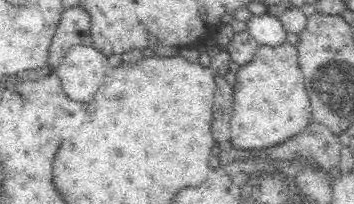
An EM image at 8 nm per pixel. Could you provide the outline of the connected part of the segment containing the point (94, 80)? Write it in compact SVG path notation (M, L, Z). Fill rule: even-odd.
M93 44L70 45L53 71L63 79L67 95L75 101L89 101L112 67L109 59Z

